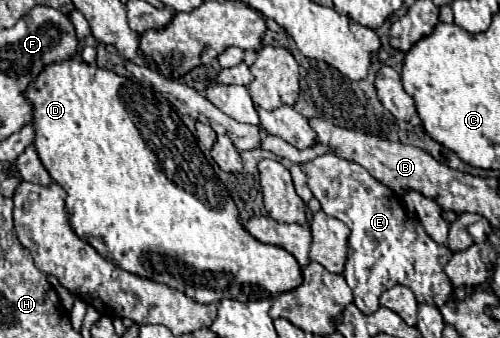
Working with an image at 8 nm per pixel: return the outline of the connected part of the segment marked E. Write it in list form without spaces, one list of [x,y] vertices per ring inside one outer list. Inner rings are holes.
[[[332,153],[316,157],[302,167],[308,175],[308,187],[320,201],[322,211],[350,227],[344,279],[354,293],[354,305],[362,313],[374,313],[380,295],[394,285],[410,287],[420,303],[442,307],[448,301],[452,283],[444,275],[444,265],[452,253],[448,247],[434,243],[428,235],[420,235],[414,221],[412,225],[408,223],[406,211],[392,189],[372,179],[358,163],[348,163]]]

